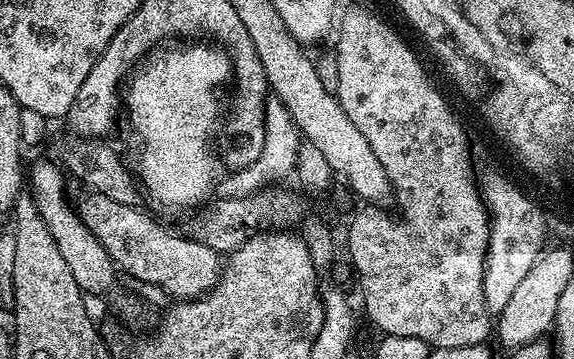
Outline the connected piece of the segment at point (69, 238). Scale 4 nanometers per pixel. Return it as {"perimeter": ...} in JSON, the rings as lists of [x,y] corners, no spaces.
{"perimeter":[[[44,157],[37,160],[28,172],[27,183],[33,194],[34,203],[51,237],[57,243],[59,254],[64,258],[77,285],[88,296],[103,295],[115,287],[117,268],[109,253],[97,241],[97,237],[79,220],[78,212],[71,209],[65,195],[65,175],[54,160]]]}

